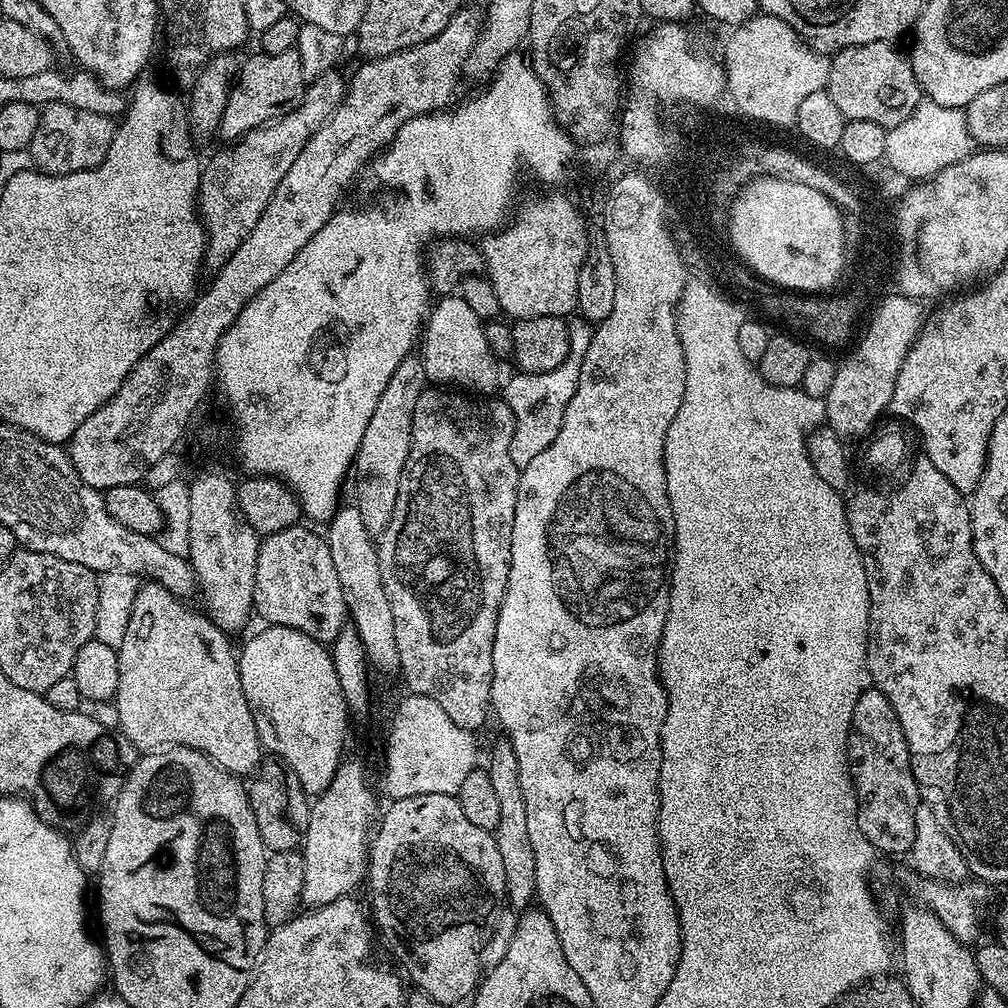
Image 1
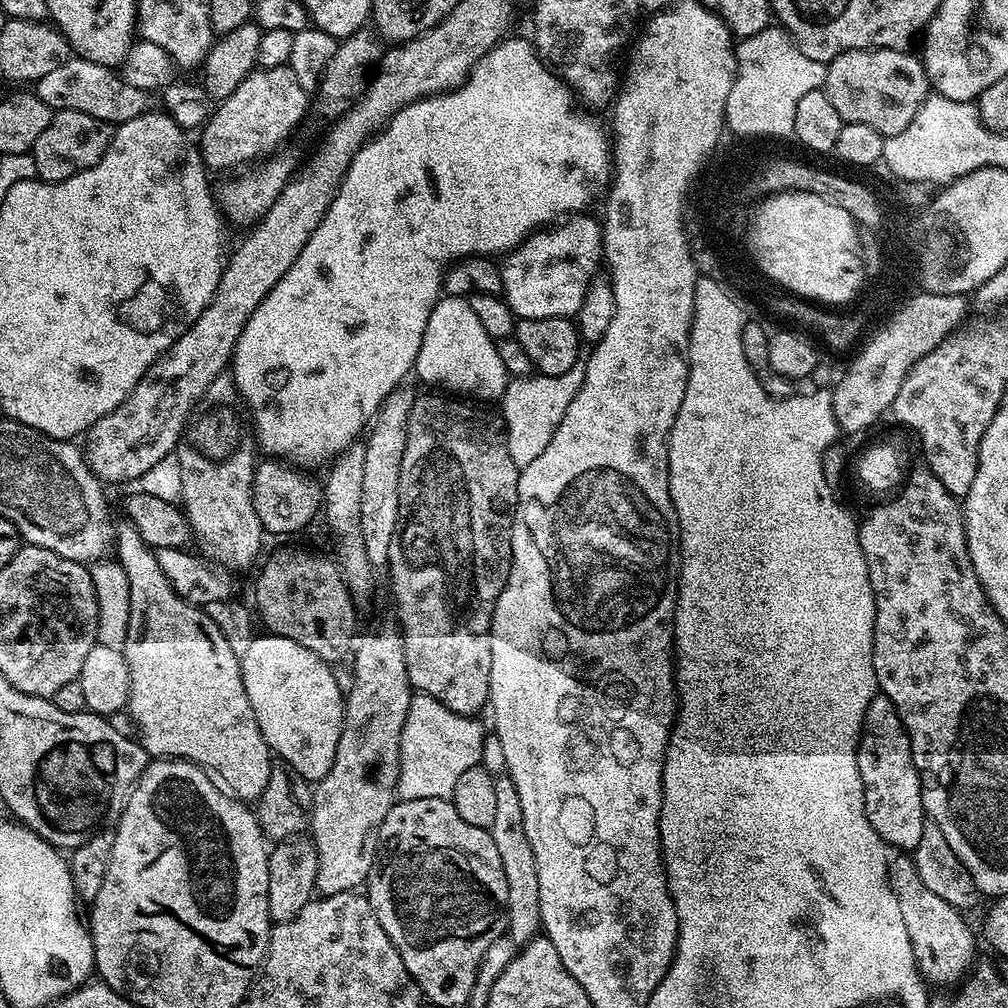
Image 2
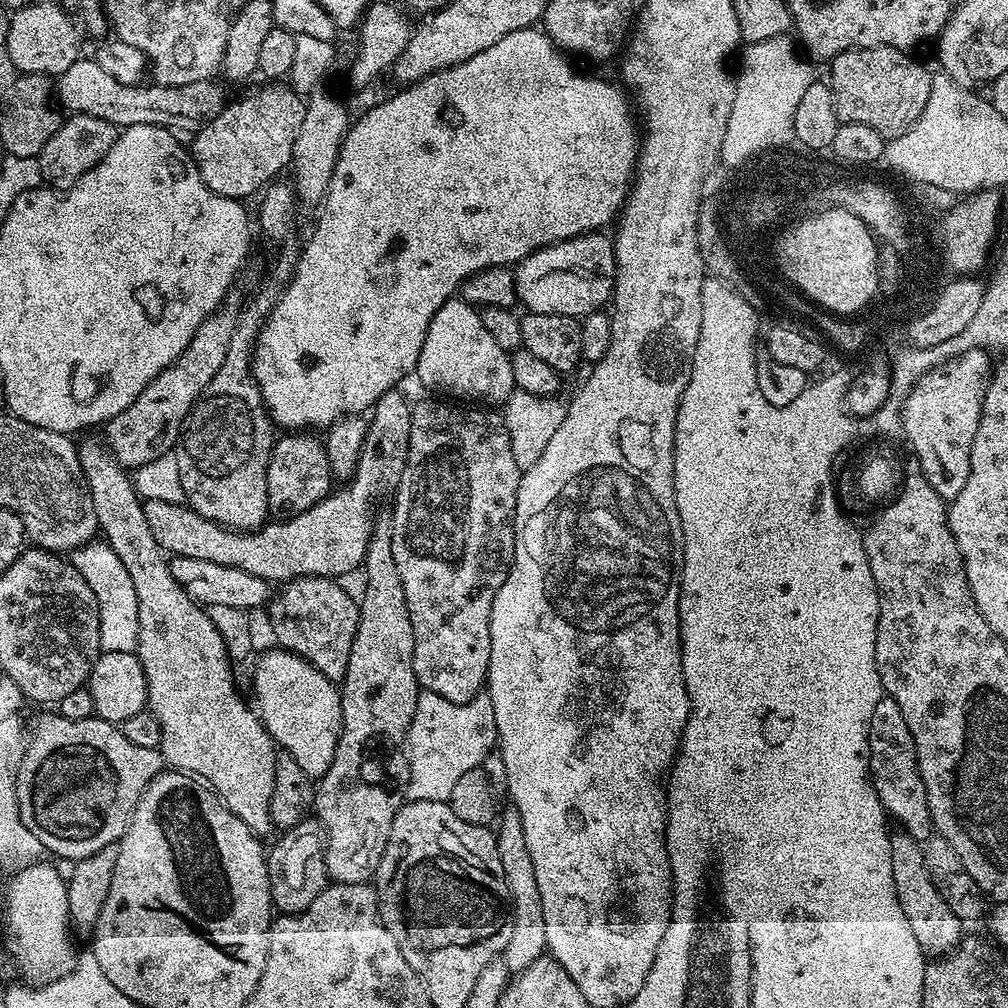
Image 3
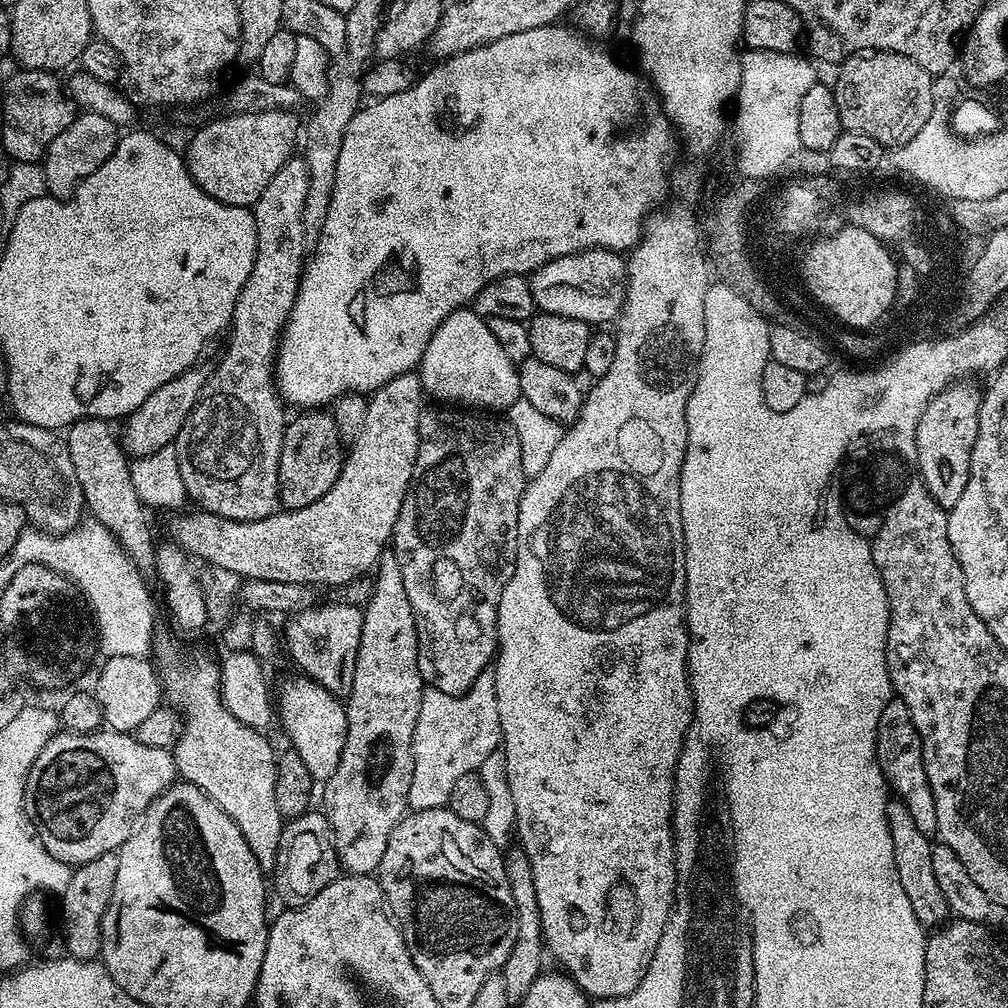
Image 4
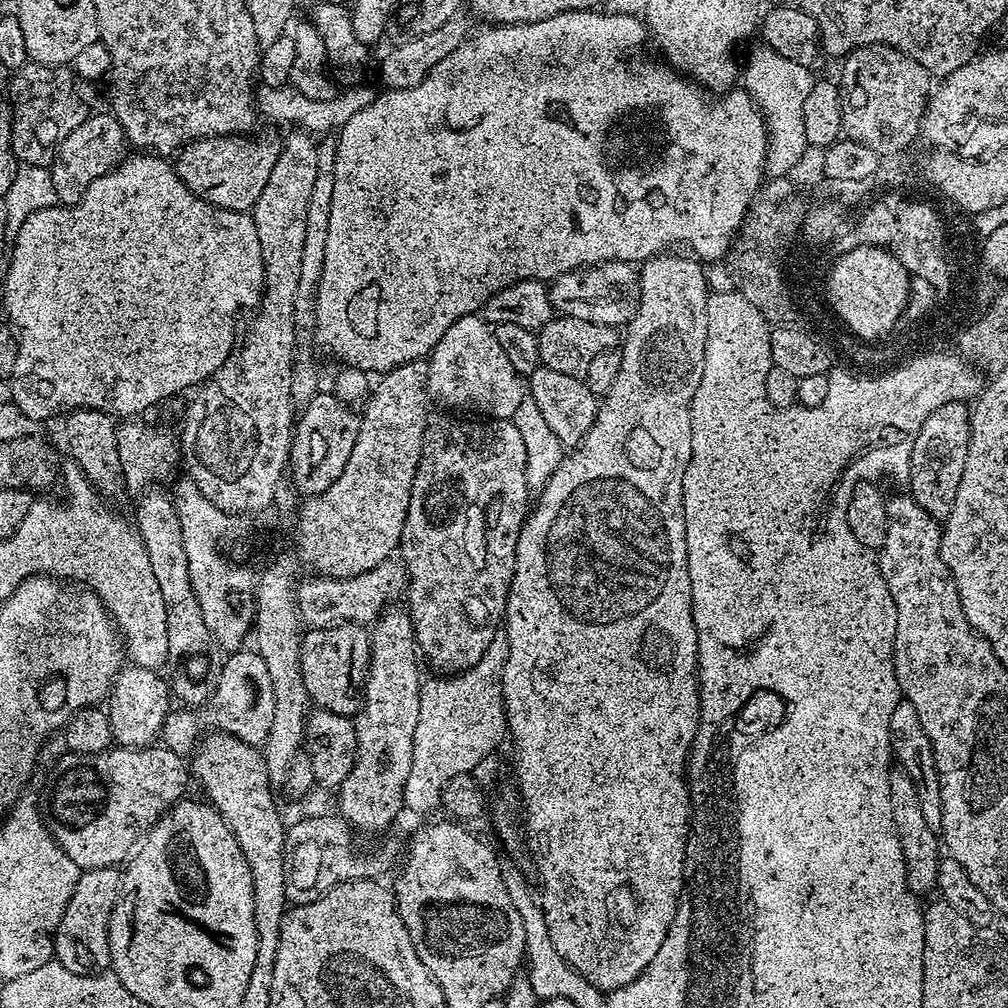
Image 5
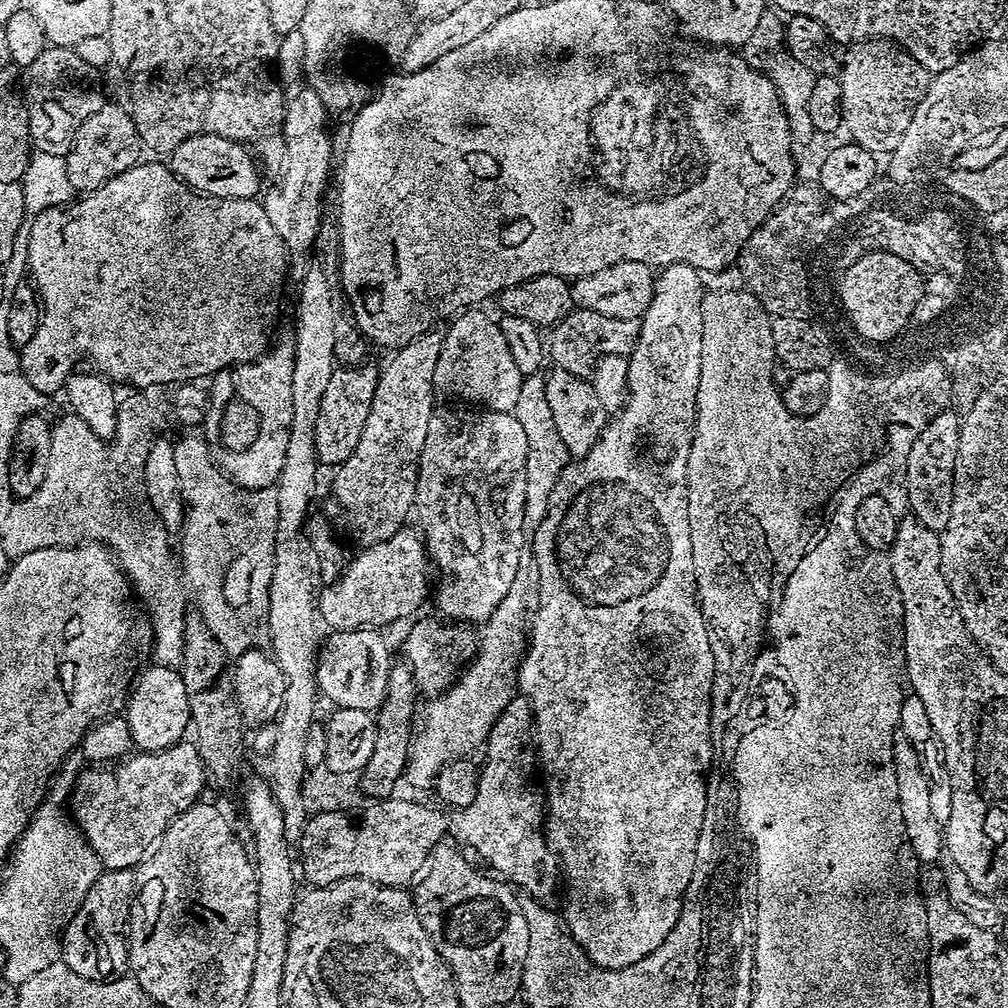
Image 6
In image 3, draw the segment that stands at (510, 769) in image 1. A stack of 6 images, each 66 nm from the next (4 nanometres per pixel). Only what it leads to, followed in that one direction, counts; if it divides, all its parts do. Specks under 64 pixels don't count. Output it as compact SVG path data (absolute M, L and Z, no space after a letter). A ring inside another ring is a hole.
M511 806L505 808L505 812L503 809L499 813L494 835L498 846L498 858L502 861L502 874L506 874L514 922L514 930L510 934L510 942L506 942L502 959L509 973L515 974L538 962L538 958L545 955L548 943L546 918L542 918L542 898L538 894L538 878L534 875L534 861L530 858L530 849L526 847L526 830L522 830L522 818L518 810Z

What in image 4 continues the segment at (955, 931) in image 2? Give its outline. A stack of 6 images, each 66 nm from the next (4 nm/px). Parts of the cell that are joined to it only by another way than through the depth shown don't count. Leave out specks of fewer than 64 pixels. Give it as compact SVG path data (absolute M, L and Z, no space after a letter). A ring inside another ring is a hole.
M899 798L889 799L888 825L890 838L894 842L894 862L898 870L898 882L902 882L906 898L910 898L914 918L918 918L918 922L924 925L925 929L935 929L949 919L950 913L946 898L942 898L942 890L938 890L938 881L934 879L933 841L926 834L922 834L922 830L918 830L918 822L914 822L910 810Z

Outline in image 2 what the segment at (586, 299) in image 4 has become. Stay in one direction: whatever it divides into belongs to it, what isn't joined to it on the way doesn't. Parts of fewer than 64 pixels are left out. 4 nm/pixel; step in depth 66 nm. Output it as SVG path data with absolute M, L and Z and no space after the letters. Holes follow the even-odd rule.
M573 214L555 226L541 228L539 232L532 233L527 240L513 248L503 257L500 264L502 286L504 287L502 299L508 304L516 318L529 320L530 318L565 318L575 317L576 311L582 306L582 298L586 298L588 283L597 275L604 255L604 233L599 219L592 214Z

